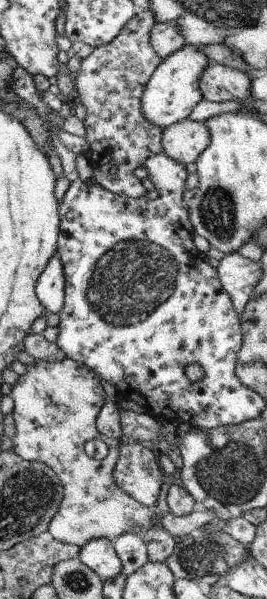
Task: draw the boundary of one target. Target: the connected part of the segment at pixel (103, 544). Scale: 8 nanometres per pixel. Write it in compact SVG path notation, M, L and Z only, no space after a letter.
M92 539L81 546L78 558L87 565L100 579L110 581L122 573L122 563L110 539Z

